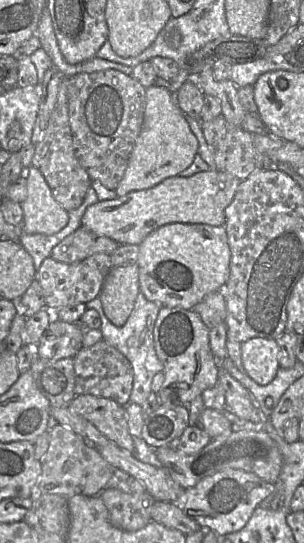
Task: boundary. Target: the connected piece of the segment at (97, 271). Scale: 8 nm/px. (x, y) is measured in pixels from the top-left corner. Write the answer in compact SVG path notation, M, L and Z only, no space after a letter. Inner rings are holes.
M105 253L93 254L77 263L56 261L49 256L37 270L36 279L42 287L47 308L57 311L65 306L87 303L99 297L105 278L112 267L111 255Z

